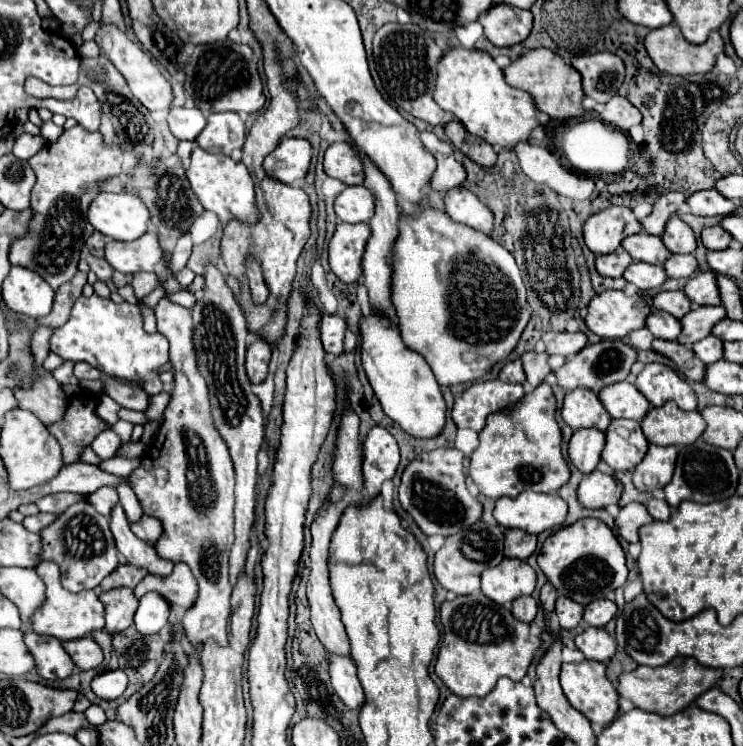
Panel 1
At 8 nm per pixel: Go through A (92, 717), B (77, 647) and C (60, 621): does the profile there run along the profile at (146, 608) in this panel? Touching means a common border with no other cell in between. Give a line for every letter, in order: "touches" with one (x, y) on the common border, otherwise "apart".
A: apart
B: apart
C: apart

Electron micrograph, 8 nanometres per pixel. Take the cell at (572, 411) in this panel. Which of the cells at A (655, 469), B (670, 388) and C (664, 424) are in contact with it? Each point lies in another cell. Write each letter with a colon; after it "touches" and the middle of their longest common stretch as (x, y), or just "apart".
A: apart
B: apart
C: apart

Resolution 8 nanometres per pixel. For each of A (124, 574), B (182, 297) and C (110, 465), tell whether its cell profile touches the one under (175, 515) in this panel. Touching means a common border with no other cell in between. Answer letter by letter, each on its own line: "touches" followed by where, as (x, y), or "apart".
A: apart
B: touches (175, 303)
C: touches (134, 468)

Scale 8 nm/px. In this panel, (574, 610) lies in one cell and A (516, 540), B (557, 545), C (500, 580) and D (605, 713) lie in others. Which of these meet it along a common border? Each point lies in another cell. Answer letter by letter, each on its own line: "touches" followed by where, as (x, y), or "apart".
A: apart
B: touches (571, 599)
C: apart
D: apart

